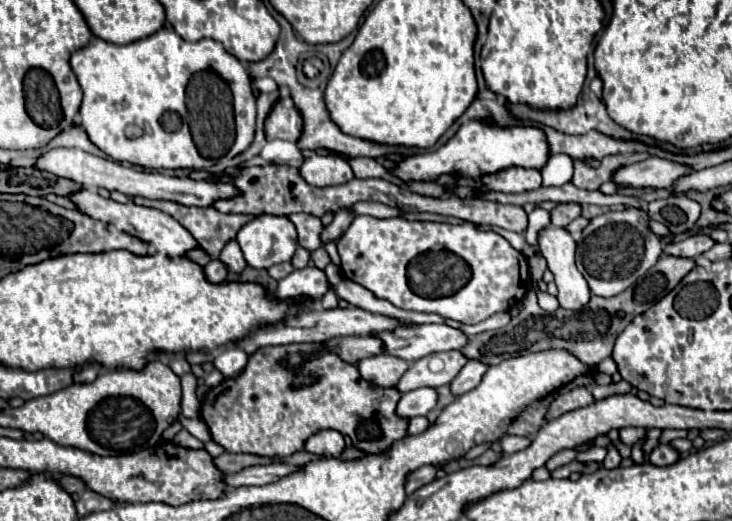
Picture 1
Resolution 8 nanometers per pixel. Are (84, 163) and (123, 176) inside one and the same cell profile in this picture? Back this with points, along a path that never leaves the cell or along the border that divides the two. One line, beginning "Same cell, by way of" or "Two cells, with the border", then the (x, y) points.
Same cell, by way of (103, 168)

